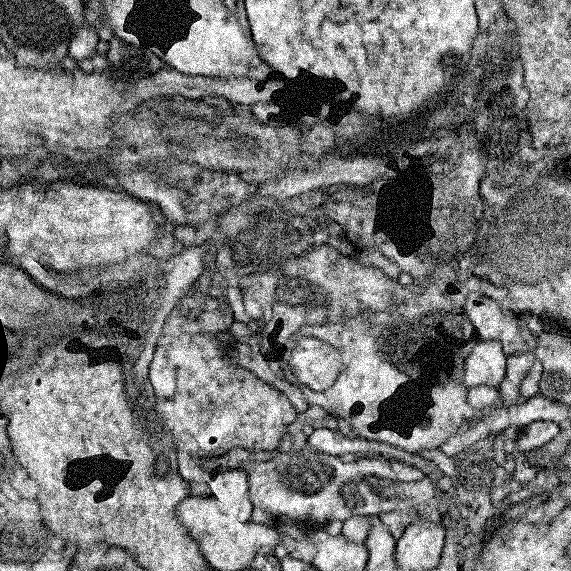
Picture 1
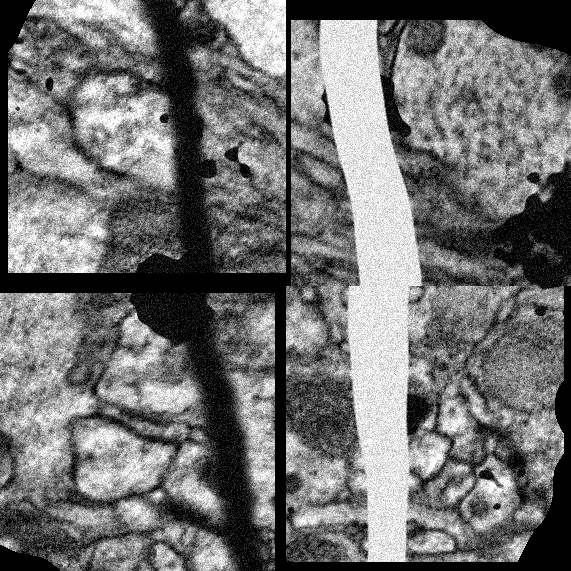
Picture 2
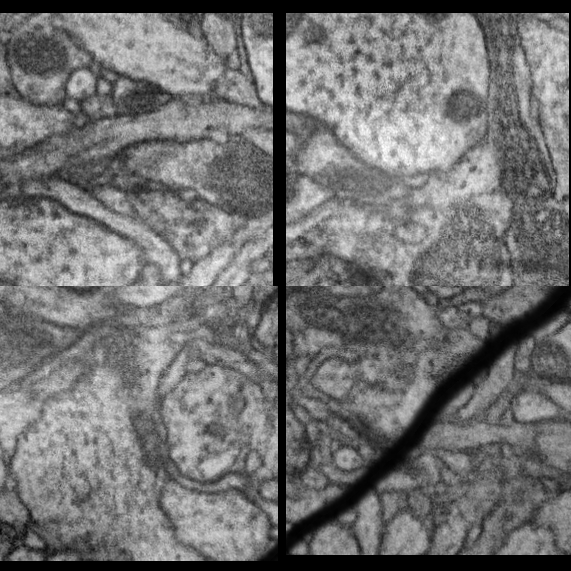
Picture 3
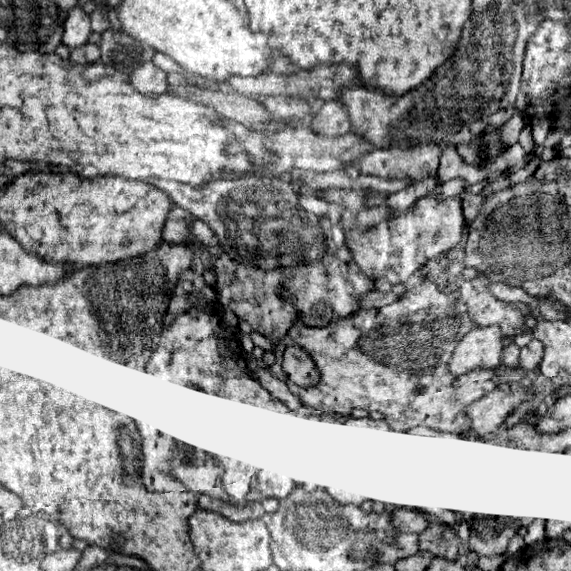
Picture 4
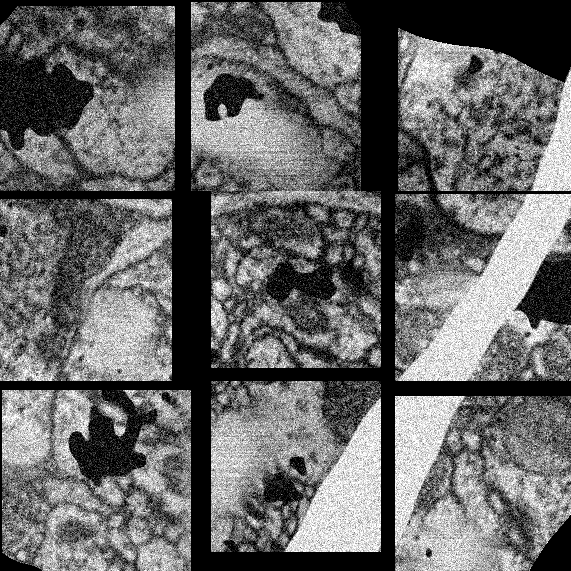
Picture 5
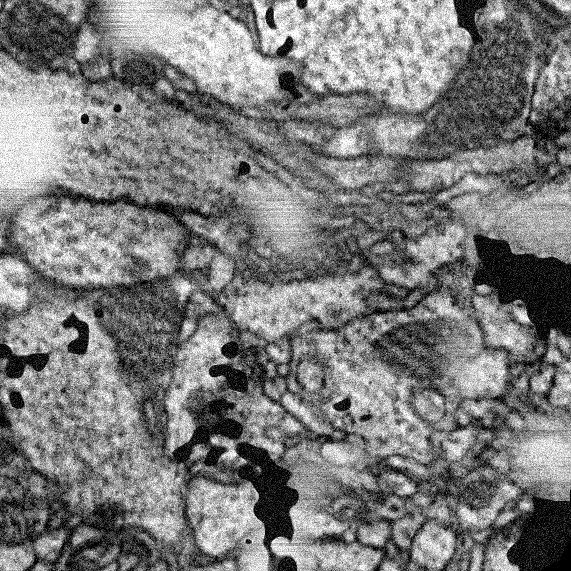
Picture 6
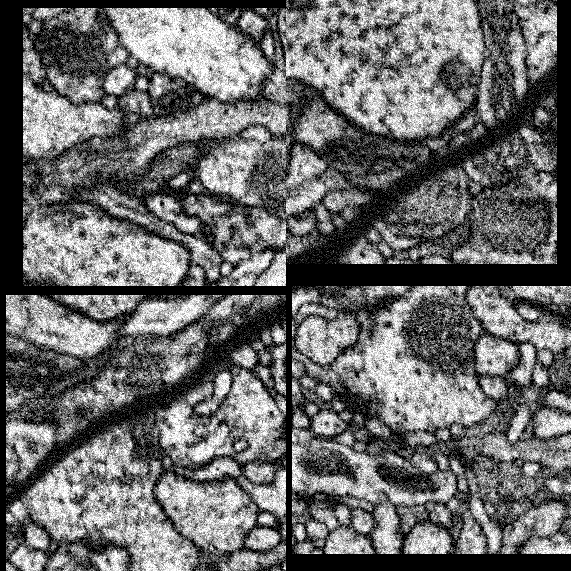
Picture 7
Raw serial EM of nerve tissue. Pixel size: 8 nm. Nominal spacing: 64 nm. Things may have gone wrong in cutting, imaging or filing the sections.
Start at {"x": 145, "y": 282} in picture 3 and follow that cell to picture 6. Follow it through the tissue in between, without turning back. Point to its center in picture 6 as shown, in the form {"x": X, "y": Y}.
{"x": 199, "y": 253}

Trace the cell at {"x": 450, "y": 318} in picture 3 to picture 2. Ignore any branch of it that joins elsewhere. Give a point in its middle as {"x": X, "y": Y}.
{"x": 331, "y": 353}

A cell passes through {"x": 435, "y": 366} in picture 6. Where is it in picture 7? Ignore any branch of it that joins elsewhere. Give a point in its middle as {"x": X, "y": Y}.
{"x": 416, "y": 369}

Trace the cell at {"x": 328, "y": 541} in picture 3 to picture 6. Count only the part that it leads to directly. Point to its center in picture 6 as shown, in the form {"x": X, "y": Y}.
{"x": 358, "y": 562}

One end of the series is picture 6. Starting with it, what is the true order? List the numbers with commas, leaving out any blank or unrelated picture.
6, 4, 2, 1, 5, 7, 3

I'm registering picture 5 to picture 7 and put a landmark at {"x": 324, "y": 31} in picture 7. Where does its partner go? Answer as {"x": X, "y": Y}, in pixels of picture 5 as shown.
{"x": 463, "y": 115}

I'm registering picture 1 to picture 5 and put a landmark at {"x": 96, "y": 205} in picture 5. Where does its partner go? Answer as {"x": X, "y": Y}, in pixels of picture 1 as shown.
{"x": 108, "y": 296}

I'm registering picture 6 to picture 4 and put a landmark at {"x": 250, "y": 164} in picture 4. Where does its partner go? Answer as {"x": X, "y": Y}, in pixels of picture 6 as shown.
{"x": 261, "y": 189}

